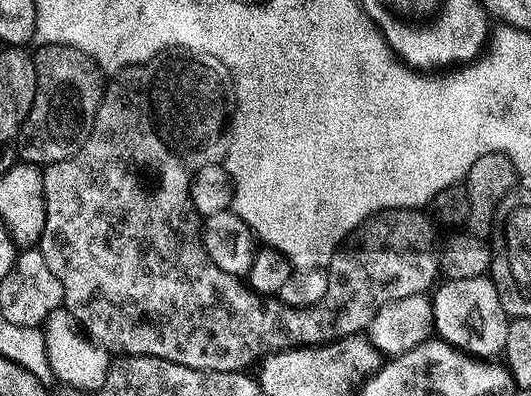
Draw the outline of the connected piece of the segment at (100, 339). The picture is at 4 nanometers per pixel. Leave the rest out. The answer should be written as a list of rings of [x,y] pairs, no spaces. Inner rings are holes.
[[[167,51],[165,53],[158,53],[152,59],[148,59],[144,63],[139,65],[130,65],[127,69],[120,70],[119,73],[113,74],[112,80],[114,81],[105,86],[102,90],[102,102],[100,107],[96,111],[94,116],[94,122],[90,128],[90,138],[80,147],[80,151],[76,151],[76,155],[72,155],[68,159],[64,159],[60,163],[52,163],[45,166],[41,170],[42,175],[42,195],[43,195],[43,225],[41,227],[41,233],[39,235],[37,248],[44,255],[44,260],[48,262],[48,268],[51,269],[52,275],[56,275],[56,279],[60,279],[60,287],[62,288],[62,304],[67,311],[78,320],[79,325],[82,326],[82,332],[94,342],[95,345],[106,350],[111,355],[121,355],[124,357],[159,357],[160,359],[168,359],[172,363],[180,363],[184,367],[192,367],[193,369],[207,369],[208,371],[220,371],[225,369],[227,371],[238,371],[250,361],[250,357],[255,359],[261,358],[263,355],[269,355],[271,353],[281,353],[283,349],[296,349],[299,347],[305,347],[308,345],[327,345],[330,341],[336,341],[339,337],[352,337],[361,334],[365,331],[372,321],[372,315],[376,315],[376,311],[380,311],[380,307],[384,307],[384,303],[389,301],[395,301],[396,299],[408,299],[408,295],[416,295],[417,293],[425,294],[427,290],[431,288],[439,280],[440,277],[440,253],[436,246],[439,244],[438,232],[440,232],[439,226],[436,224],[433,216],[429,212],[422,209],[386,209],[382,213],[377,213],[375,217],[370,217],[363,223],[359,229],[355,229],[341,245],[338,246],[338,250],[332,255],[328,266],[328,272],[326,278],[328,279],[328,291],[324,291],[324,299],[320,299],[318,305],[312,305],[309,309],[291,309],[290,306],[282,304],[276,299],[270,299],[266,305],[266,309],[262,309],[263,298],[259,294],[255,293],[252,289],[248,288],[245,284],[240,285],[238,283],[239,278],[232,273],[225,273],[220,271],[220,267],[216,267],[216,263],[212,263],[212,259],[208,259],[205,252],[203,252],[201,244],[196,240],[196,225],[190,222],[190,213],[192,214],[192,204],[190,201],[190,183],[195,173],[198,170],[204,168],[205,165],[211,164],[215,159],[225,158],[228,147],[230,146],[230,119],[234,115],[234,80],[230,78],[230,72],[228,67],[224,67],[224,63],[220,63],[220,59],[216,59],[216,55],[208,55],[207,53],[192,53],[189,51]],[[133,165],[139,165],[142,169],[151,169],[155,173],[154,181],[154,193],[133,193],[132,190],[126,189],[126,184],[130,181],[130,168]]]

